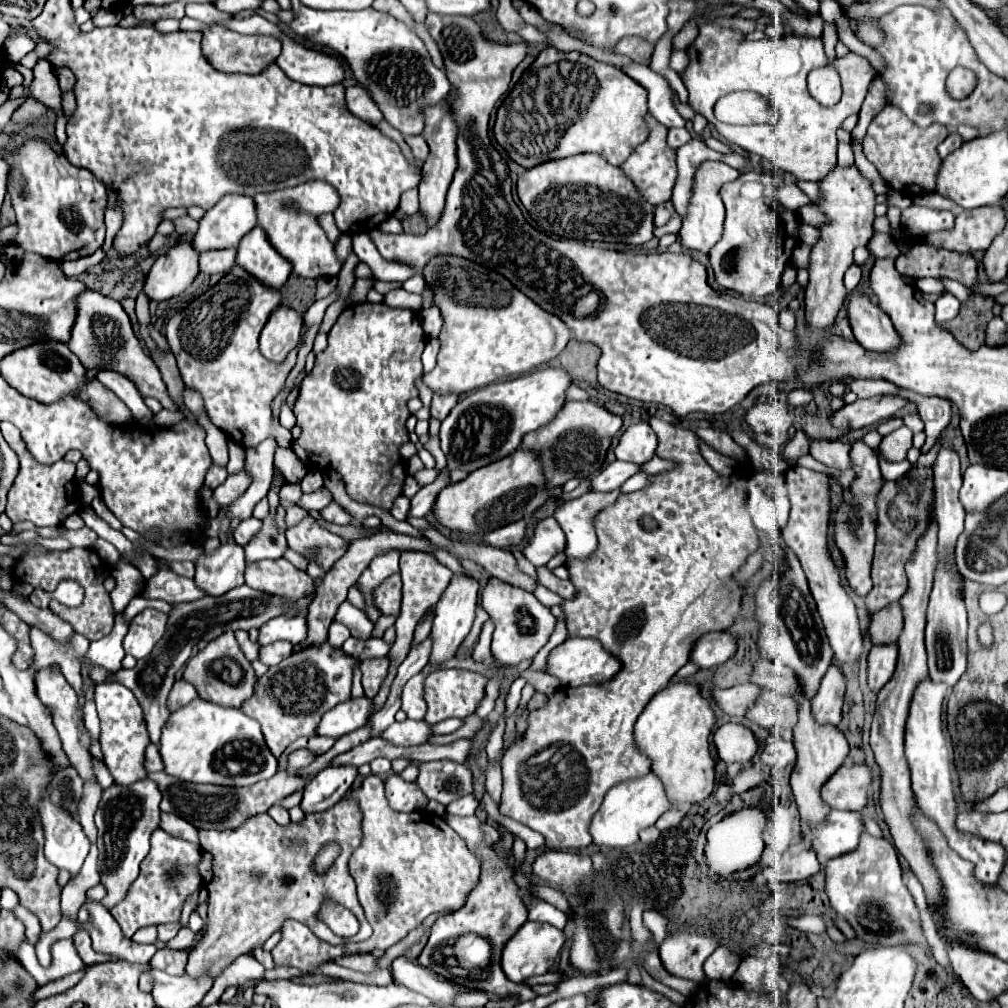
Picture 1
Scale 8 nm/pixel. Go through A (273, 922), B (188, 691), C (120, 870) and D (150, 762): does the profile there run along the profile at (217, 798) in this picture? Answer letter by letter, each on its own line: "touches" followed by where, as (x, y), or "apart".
A: touches (233, 828)
B: apart
C: touches (159, 792)
D: touches (154, 771)

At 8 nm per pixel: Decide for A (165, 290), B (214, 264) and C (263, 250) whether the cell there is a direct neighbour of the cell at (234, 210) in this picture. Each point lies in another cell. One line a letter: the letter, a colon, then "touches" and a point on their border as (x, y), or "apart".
A: touches (192, 246)
B: touches (217, 249)
C: touches (245, 235)

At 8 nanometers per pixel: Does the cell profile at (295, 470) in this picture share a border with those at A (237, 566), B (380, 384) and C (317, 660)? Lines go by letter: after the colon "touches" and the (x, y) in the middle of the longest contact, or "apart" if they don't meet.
A: apart
B: touches (299, 459)
C: apart

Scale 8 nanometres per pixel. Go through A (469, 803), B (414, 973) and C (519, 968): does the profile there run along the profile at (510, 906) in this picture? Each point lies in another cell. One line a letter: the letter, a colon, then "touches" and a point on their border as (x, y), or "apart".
A: touches (459, 814)
B: touches (428, 968)
C: touches (501, 955)

